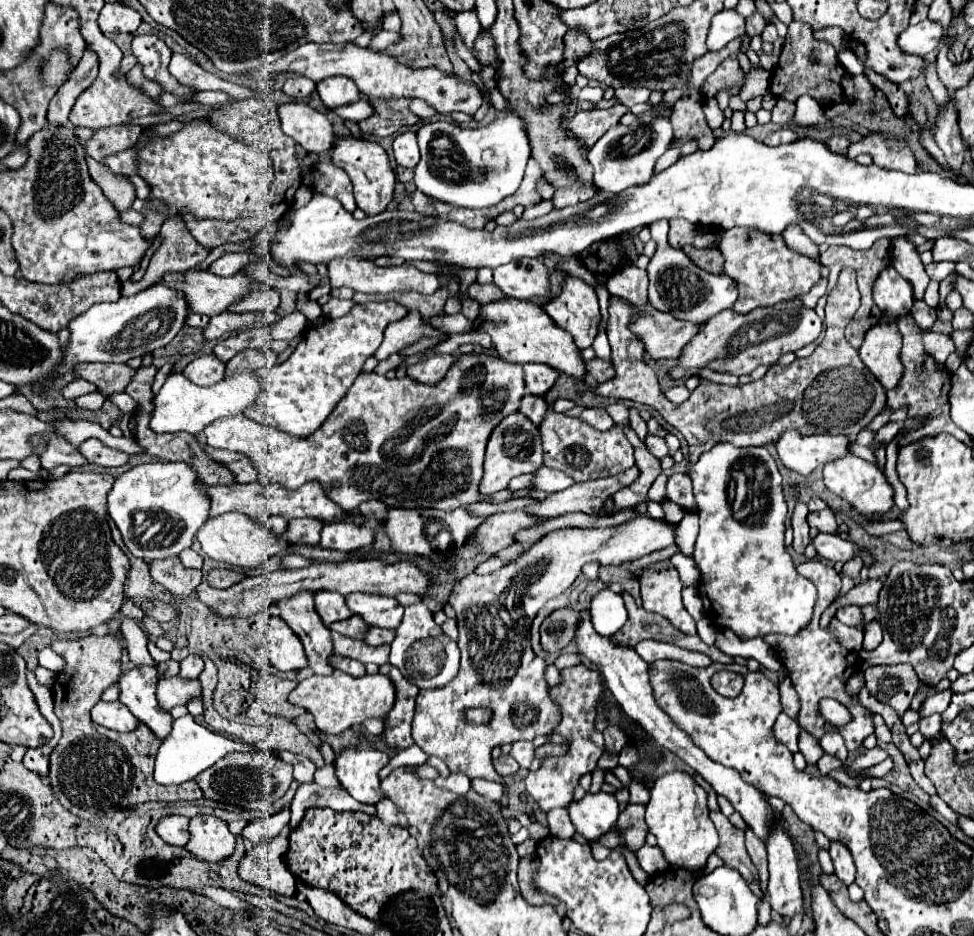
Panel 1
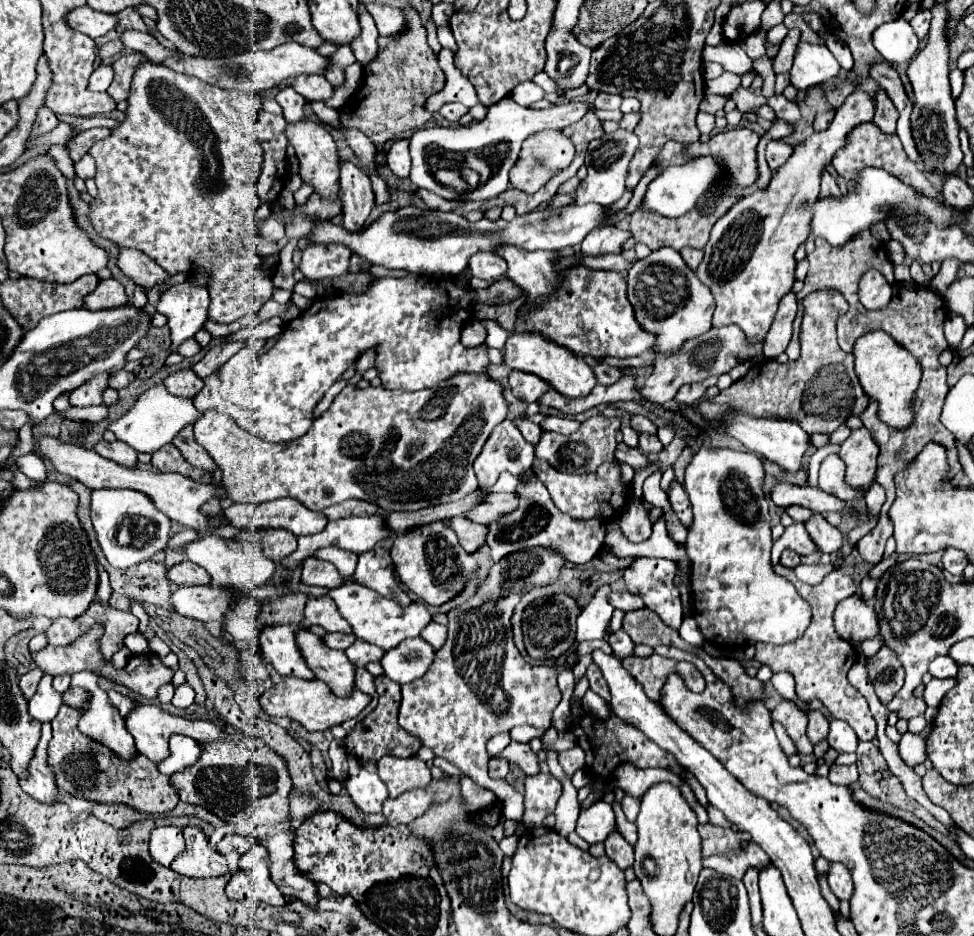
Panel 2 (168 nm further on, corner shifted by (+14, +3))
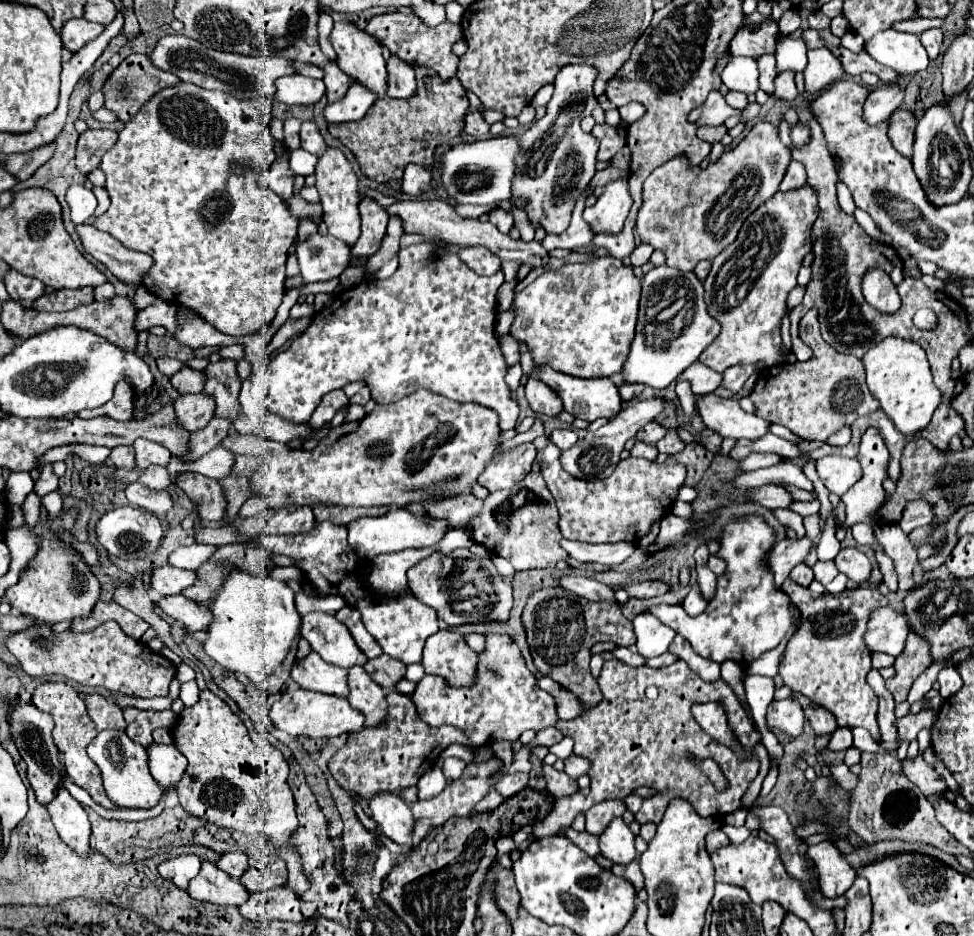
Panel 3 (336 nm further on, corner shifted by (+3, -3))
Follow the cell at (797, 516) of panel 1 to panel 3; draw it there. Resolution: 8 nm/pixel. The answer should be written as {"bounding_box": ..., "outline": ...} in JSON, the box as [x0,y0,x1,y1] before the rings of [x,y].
{"bounding_box":[791,564,813,586],"outline":[[[797,564],[793,570],[791,570],[791,578],[801,584],[801,586],[809,586],[809,582],[813,580],[813,570],[807,566],[807,564]]]}

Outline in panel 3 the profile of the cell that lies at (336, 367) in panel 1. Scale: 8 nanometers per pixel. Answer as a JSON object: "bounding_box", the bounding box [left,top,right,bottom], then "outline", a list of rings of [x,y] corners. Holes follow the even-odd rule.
{"bounding_box":[263,242,519,430],"outline":[[[429,242],[407,246],[399,250],[397,256],[399,268],[391,278],[371,282],[363,280],[359,286],[339,292],[329,308],[313,316],[301,338],[293,340],[287,350],[271,358],[267,364],[269,392],[263,400],[265,410],[287,422],[305,424],[327,392],[343,388],[355,380],[365,380],[377,402],[395,402],[419,388],[425,388],[451,400],[483,404],[499,414],[501,430],[515,428],[519,404],[511,398],[511,388],[505,382],[507,362],[493,334],[497,316],[495,294],[505,280],[503,272],[489,278],[479,276],[459,260],[457,252],[435,248]],[[433,254],[437,254],[441,262],[431,262]]]}

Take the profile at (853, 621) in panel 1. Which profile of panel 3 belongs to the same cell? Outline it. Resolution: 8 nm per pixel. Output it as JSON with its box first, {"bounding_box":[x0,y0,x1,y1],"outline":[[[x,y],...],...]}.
{"bounding_box":[865,606,909,656],"outline":[[[883,606],[879,610],[871,610],[871,618],[867,622],[865,646],[871,652],[885,652],[891,656],[899,656],[905,646],[907,634],[909,626],[905,616],[889,606]]]}

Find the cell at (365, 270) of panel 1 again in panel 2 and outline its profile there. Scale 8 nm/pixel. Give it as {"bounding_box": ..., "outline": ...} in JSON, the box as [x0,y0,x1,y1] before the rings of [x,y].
{"bounding_box":[298,244,350,280],"outline":[[[308,244],[298,270],[308,280],[336,278],[348,272],[350,250],[344,244]]]}

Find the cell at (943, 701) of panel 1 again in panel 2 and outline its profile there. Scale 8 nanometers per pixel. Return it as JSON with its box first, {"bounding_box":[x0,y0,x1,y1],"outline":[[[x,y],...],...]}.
{"bounding_box":[896,698,926,720],"outline":[[[910,698],[910,700],[906,700],[906,702],[898,708],[896,714],[898,714],[898,718],[910,720],[910,718],[914,718],[914,716],[924,714],[924,710],[926,710],[926,704],[924,704],[922,698]]]}

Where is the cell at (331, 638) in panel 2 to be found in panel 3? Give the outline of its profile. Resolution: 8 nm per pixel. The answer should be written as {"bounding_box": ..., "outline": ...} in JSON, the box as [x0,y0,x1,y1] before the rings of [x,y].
{"bounding_box":[301,612,367,668],"outline":[[[327,612],[305,614],[301,620],[301,636],[307,638],[311,648],[329,664],[349,668],[367,662],[367,656],[357,648],[347,626]]]}

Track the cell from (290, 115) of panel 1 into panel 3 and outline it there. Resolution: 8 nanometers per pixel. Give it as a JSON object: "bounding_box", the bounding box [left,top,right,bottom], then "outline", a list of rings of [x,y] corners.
{"bounding_box":[315,146,361,246],"outline":[[[327,146],[327,150],[319,156],[317,164],[315,164],[315,188],[321,194],[321,204],[323,204],[323,222],[327,224],[327,230],[331,236],[347,242],[349,246],[353,246],[359,238],[359,210],[357,204],[361,200],[359,194],[359,186],[357,186],[357,176],[349,164],[349,160],[345,158],[345,154],[339,148]]]}

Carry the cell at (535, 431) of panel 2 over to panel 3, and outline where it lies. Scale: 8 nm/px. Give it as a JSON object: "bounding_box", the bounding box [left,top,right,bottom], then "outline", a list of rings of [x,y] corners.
{"bounding_box":[537,438,687,544],"outline":[[[547,438],[547,446],[539,450],[537,462],[541,474],[553,494],[561,520],[559,528],[563,538],[603,544],[603,542],[639,542],[647,534],[651,522],[669,514],[677,490],[683,486],[687,470],[683,464],[655,464],[643,458],[627,458],[617,464],[613,474],[605,480],[585,482],[569,476],[559,464],[559,448]]]}

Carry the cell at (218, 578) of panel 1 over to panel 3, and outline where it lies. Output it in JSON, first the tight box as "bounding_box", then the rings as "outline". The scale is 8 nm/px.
{"bounding_box":[151,564,197,596],"outline":[[[165,564],[161,568],[155,568],[151,574],[151,590],[159,596],[171,596],[179,594],[191,584],[195,584],[197,572],[195,570],[183,570],[171,564]]]}

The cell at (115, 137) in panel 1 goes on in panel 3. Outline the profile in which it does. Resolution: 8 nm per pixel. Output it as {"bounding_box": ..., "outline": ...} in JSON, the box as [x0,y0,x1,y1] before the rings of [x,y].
{"bounding_box":[75,130,117,174],"outline":[[[87,130],[79,136],[75,164],[83,174],[95,170],[101,162],[101,156],[117,142],[117,132],[113,130]]]}

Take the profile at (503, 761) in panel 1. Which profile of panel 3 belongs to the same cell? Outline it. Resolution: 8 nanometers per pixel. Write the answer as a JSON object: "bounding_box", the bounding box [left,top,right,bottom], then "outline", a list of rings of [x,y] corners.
{"bounding_box":[495,772,529,798],"outline":[[[523,772],[507,774],[507,776],[503,776],[503,778],[495,784],[495,790],[497,790],[501,796],[509,798],[509,796],[521,792],[521,790],[527,786],[527,780],[529,780],[529,776],[523,774]]]}

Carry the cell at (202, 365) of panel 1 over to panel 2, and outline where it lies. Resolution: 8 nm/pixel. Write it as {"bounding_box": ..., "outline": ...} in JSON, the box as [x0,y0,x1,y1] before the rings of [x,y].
{"bounding_box":[164,370,204,398],"outline":[[[192,370],[174,372],[164,380],[164,386],[168,388],[168,392],[172,392],[172,396],[178,396],[178,398],[194,398],[200,392],[202,384],[204,382]]]}

